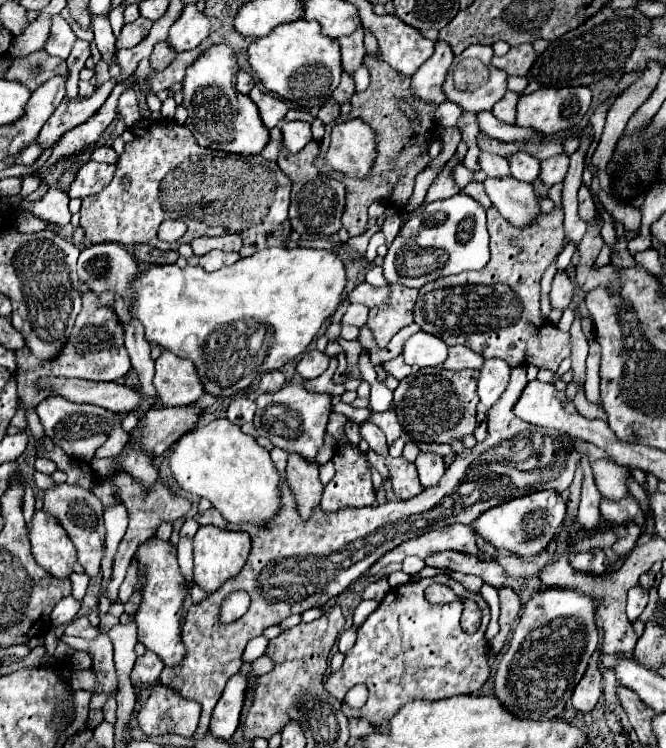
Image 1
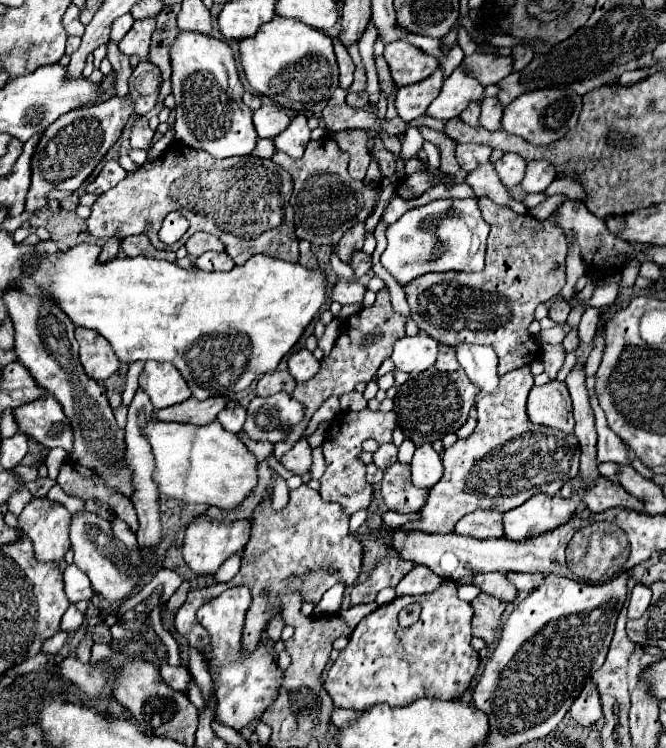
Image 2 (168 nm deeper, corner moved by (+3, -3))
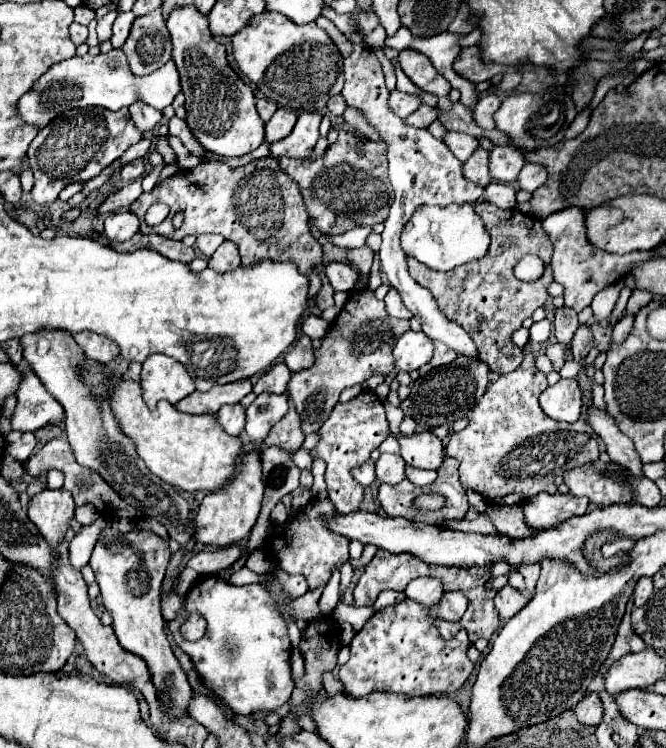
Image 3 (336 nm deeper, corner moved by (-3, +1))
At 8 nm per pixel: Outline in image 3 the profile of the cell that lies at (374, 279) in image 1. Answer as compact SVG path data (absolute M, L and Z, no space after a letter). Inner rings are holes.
M391 287L391 291L385 295L385 307L387 307L387 313L391 317L397 317L397 319L411 319L413 313L409 313L409 309L403 305L399 293Z

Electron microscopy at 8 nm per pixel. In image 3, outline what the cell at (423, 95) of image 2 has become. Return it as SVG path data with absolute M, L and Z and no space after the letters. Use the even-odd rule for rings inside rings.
M391 91L389 95L389 109L393 109L393 113L397 113L401 119L409 117L413 111L417 111L421 105L419 97L415 95L407 95L407 93L401 93L401 91Z

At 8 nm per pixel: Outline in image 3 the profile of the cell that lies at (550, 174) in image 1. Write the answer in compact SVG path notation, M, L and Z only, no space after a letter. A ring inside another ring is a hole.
M525 163L519 177L517 177L519 187L523 191L529 191L529 193L533 193L545 181L547 181L547 171L543 169L543 165L535 165L535 163Z

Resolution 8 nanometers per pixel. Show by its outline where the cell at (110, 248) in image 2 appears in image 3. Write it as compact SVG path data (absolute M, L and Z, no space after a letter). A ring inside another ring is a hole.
M117 211L105 219L105 235L111 241L127 241L139 231L139 219L131 211Z

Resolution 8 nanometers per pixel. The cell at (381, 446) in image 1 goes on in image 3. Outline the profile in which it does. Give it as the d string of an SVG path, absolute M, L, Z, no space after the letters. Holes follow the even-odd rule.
M381 453L377 459L377 481L397 485L405 479L405 461L401 455Z

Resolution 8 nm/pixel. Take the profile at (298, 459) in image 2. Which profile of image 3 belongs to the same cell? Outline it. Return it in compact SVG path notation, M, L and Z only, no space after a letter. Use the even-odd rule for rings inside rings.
M289 399L289 413L281 421L277 421L277 425L273 425L269 437L265 439L265 445L279 445L281 449L295 453L301 447L303 437L305 435L301 433L297 411L293 409L293 401Z

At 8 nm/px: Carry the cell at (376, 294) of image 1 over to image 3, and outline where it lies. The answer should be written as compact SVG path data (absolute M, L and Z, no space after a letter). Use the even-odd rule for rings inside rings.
M333 261L327 265L327 277L335 291L347 291L347 293L353 291L359 281L357 271L349 263L341 263L341 261Z

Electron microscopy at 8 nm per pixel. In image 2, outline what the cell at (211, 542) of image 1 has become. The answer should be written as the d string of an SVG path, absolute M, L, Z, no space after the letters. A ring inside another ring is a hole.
M201 519L197 523L191 523L185 531L185 541L183 541L183 559L185 559L187 567L195 575L217 573L217 569L227 561L227 557L235 555L237 551L241 551L247 545L249 529L251 529L251 525L245 519L235 521L233 525L223 525L223 523L209 521L209 519Z

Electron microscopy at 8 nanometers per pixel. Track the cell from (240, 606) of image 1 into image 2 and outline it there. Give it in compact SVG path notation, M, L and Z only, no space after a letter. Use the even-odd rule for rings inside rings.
M233 587L223 591L213 601L205 603L203 609L197 611L199 623L211 635L211 665L215 677L215 695L217 695L217 715L215 719L221 725L227 725L235 731L247 727L257 715L261 715L281 685L283 671L275 665L273 655L267 647L259 645L253 653L241 653L241 627L245 613L251 605L251 593L247 587Z

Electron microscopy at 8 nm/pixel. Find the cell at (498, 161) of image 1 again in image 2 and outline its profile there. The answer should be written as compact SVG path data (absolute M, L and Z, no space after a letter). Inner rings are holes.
M467 143L467 145L457 145L457 161L461 165L461 169L465 169L467 173L477 169L479 165L487 163L491 159L491 147L487 145L475 145L475 143Z

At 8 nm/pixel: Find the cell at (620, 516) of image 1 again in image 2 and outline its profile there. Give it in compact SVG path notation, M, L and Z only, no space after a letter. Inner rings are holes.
M599 477L591 489L579 489L587 509L597 515L605 513L607 509L619 507L619 509L633 509L633 511L643 511L643 503L637 497L631 497L615 479L605 479Z

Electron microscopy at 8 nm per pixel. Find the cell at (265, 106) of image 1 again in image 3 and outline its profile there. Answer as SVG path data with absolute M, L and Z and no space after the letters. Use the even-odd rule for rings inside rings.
M277 109L275 115L271 117L269 123L265 123L265 139L269 143L275 143L279 139L285 139L291 131L293 131L293 125L297 121L297 113L293 111L287 111L287 109Z

